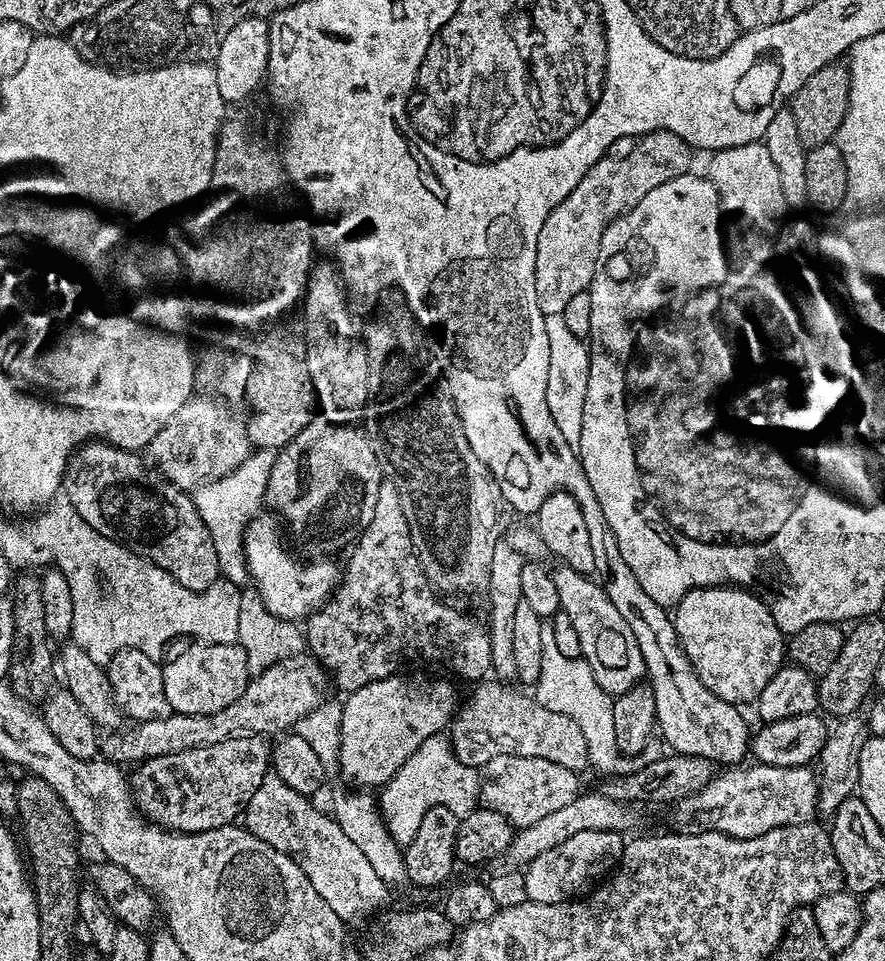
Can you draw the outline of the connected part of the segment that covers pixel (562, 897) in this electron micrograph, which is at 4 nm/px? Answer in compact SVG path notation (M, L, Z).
M586 830L554 846L554 850L538 854L538 858L534 858L534 862L530 862L524 872L529 901L534 904L565 904L567 900L583 897L593 885L603 881L619 865L624 857L625 843L623 835L609 834L606 830Z

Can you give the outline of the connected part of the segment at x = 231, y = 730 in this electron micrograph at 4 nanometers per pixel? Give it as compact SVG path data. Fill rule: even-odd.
M296 658L291 662L275 664L264 672L253 675L249 679L242 698L238 698L238 702L232 702L230 706L226 706L226 710L220 710L213 716L187 716L181 712L172 712L165 720L145 720L137 723L135 725L136 732L130 733L129 736L116 736L109 742L109 754L107 753L107 755L113 761L129 766L128 764L135 765L137 762L150 760L153 756L165 756L171 752L214 746L218 742L226 742L230 738L250 738L251 736L268 738L271 737L271 732L287 733L289 730L295 729L299 720L306 718L314 709L325 703L324 691L330 688L330 677L316 659L300 659Z

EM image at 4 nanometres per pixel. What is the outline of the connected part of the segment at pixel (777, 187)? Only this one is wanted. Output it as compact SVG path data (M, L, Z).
M762 142L724 148L711 153L706 175L718 190L725 213L737 212L756 232L775 233L786 216L778 170Z

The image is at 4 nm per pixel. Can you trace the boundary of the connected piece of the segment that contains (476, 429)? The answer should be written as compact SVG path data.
M540 378L540 416L508 416L508 424L492 424L492 400L484 400L484 396L468 400L468 408L457 408L460 392L455 392L451 398L456 412L462 412L460 421L466 442L470 442L470 450L478 454L492 473L503 503L505 500L514 511L531 517L555 492L568 492L578 502L582 518L586 518L586 530L590 530L595 579L604 589L606 598L614 602L618 614L622 614L626 626L634 630L638 650L642 650L646 684L654 694L656 728L672 747L669 749L681 756L706 758L716 766L739 765L743 761L740 759L750 752L750 727L740 713L743 711L702 686L702 678L698 678L694 666L690 666L690 658L686 658L686 650L682 650L669 609L654 602L654 598L638 586L634 570L626 566L626 558L622 558L622 550L618 550L618 538L614 538L614 530L610 530L610 522L606 522L606 514L602 514L594 490L590 490L577 449L562 438L558 426L554 426L554 418L550 418L550 406L546 406L546 378Z

